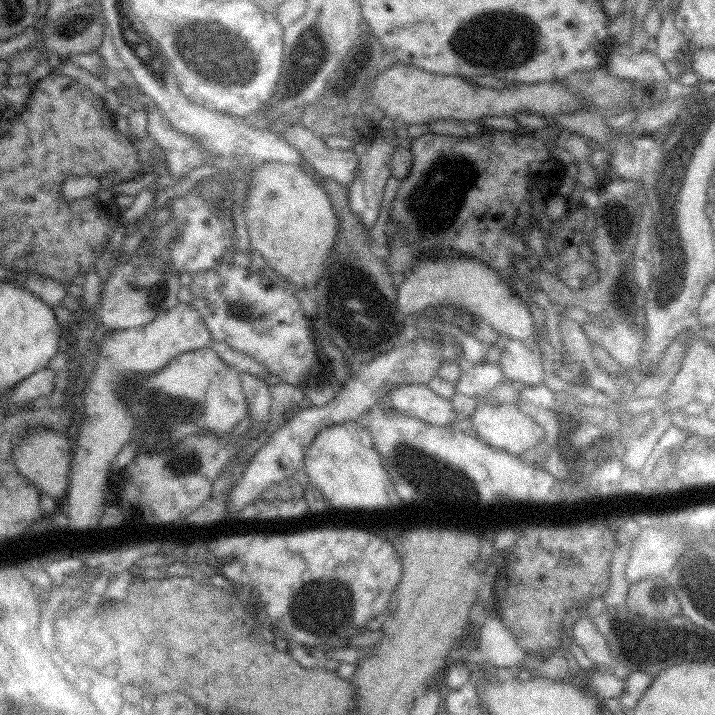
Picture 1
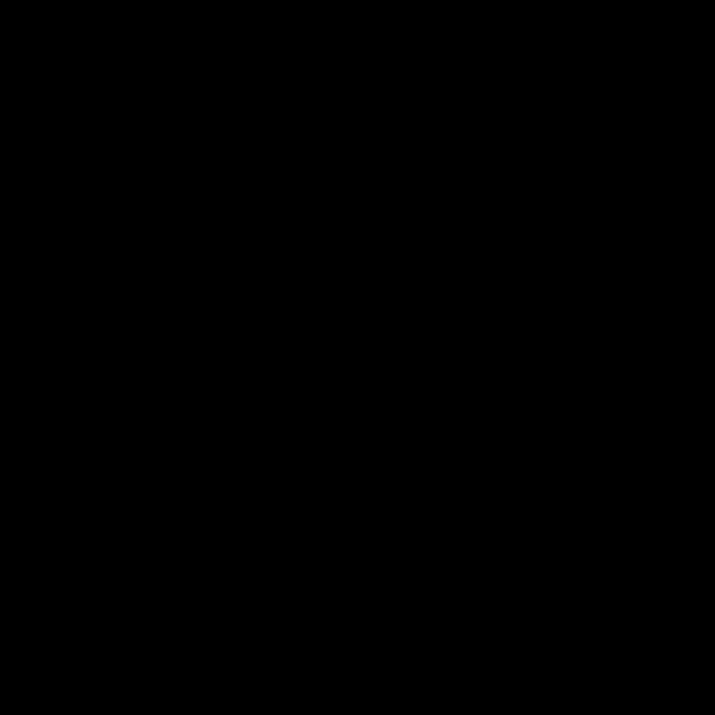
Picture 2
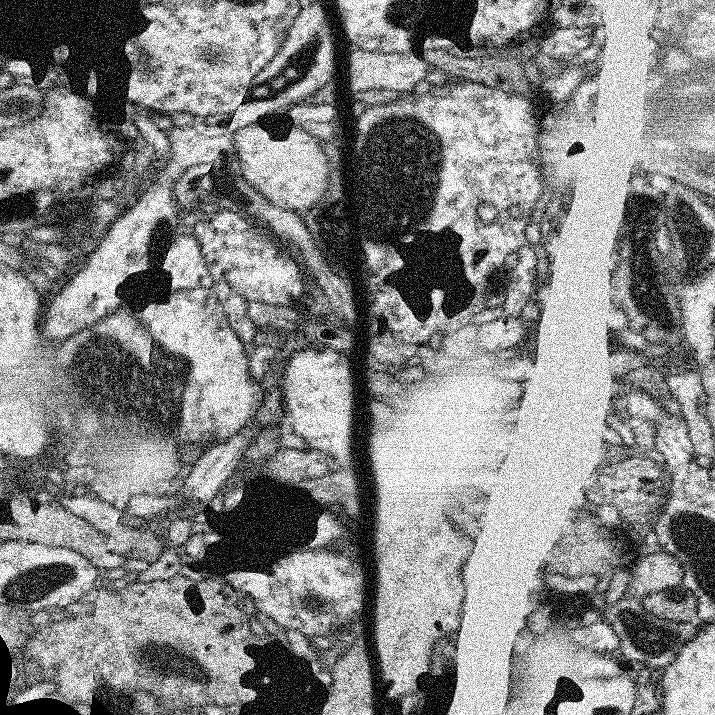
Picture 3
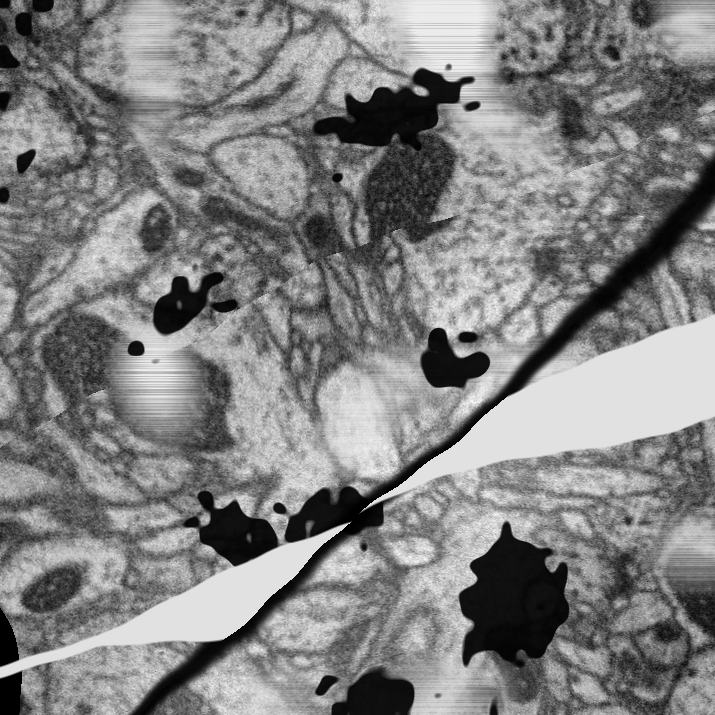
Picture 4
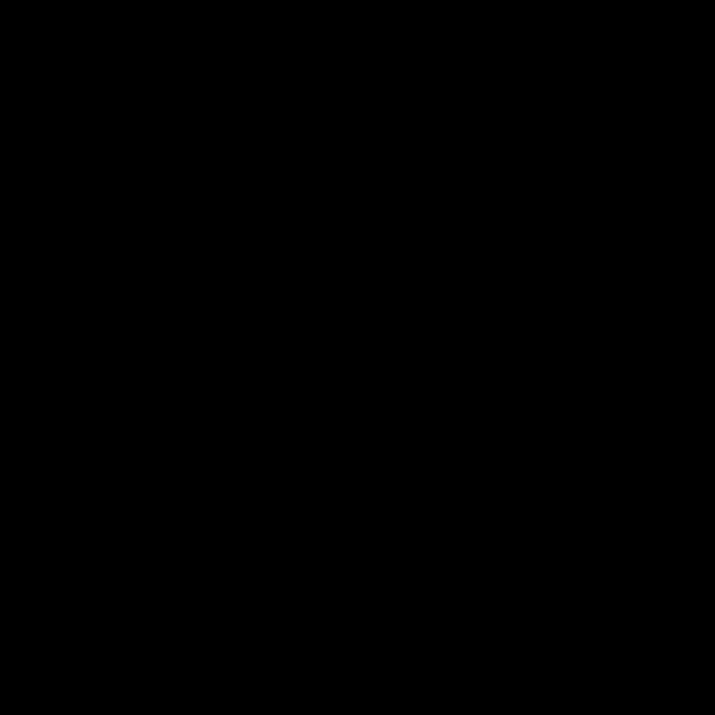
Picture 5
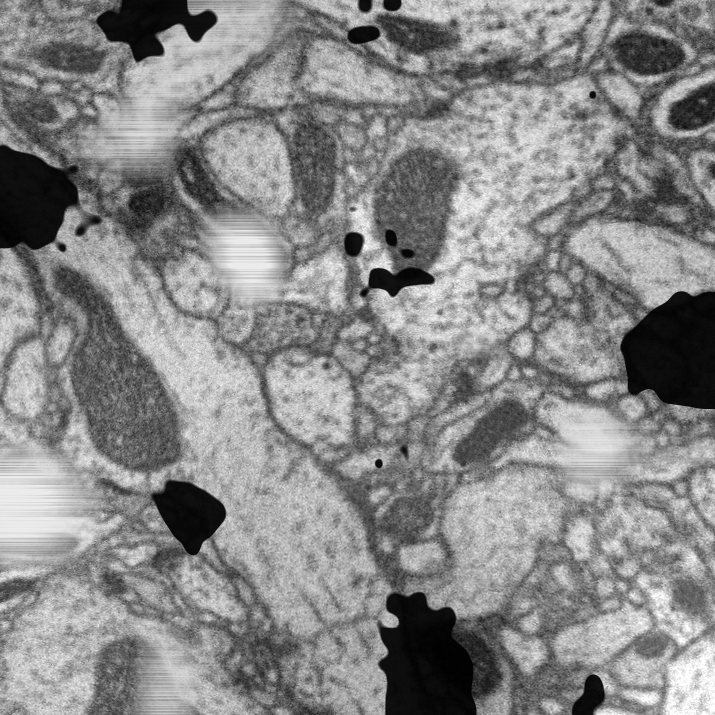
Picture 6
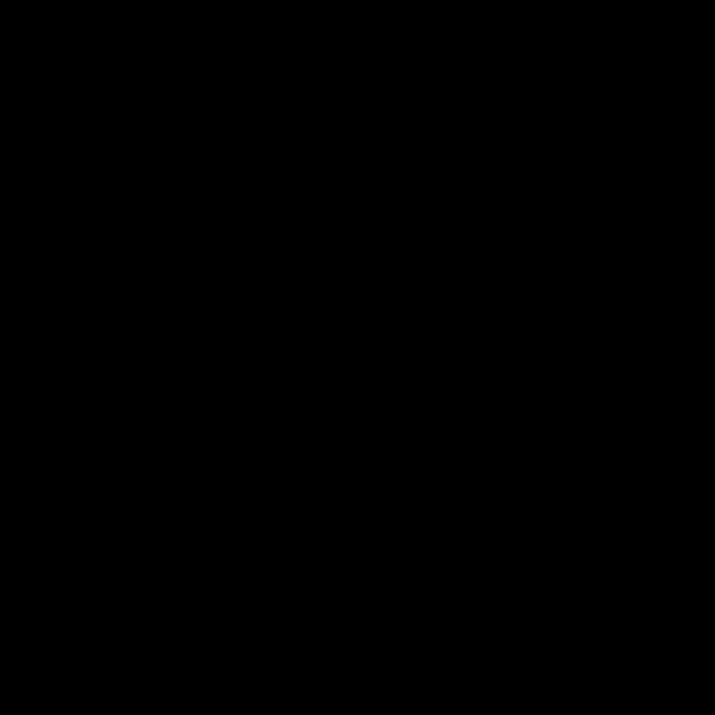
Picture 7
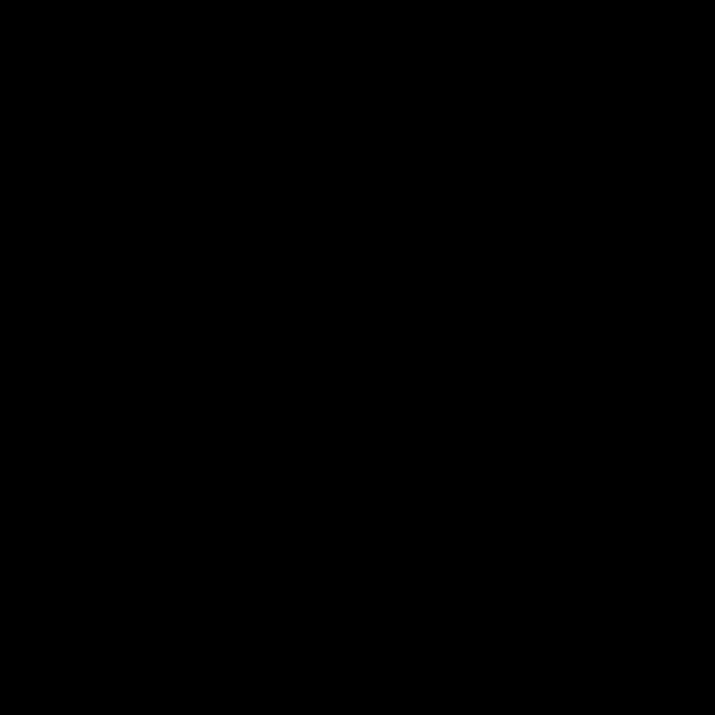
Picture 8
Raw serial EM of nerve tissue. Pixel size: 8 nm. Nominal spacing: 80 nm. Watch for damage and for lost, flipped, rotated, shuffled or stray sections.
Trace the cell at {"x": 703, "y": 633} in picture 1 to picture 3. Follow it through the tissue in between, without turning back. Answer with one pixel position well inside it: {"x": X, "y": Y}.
{"x": 655, "y": 641}

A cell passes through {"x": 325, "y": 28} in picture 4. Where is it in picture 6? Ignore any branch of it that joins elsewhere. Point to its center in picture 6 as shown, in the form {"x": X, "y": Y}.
{"x": 273, "y": 84}

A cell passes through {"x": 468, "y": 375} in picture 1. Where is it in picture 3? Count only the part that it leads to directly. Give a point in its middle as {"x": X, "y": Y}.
{"x": 461, "y": 344}

